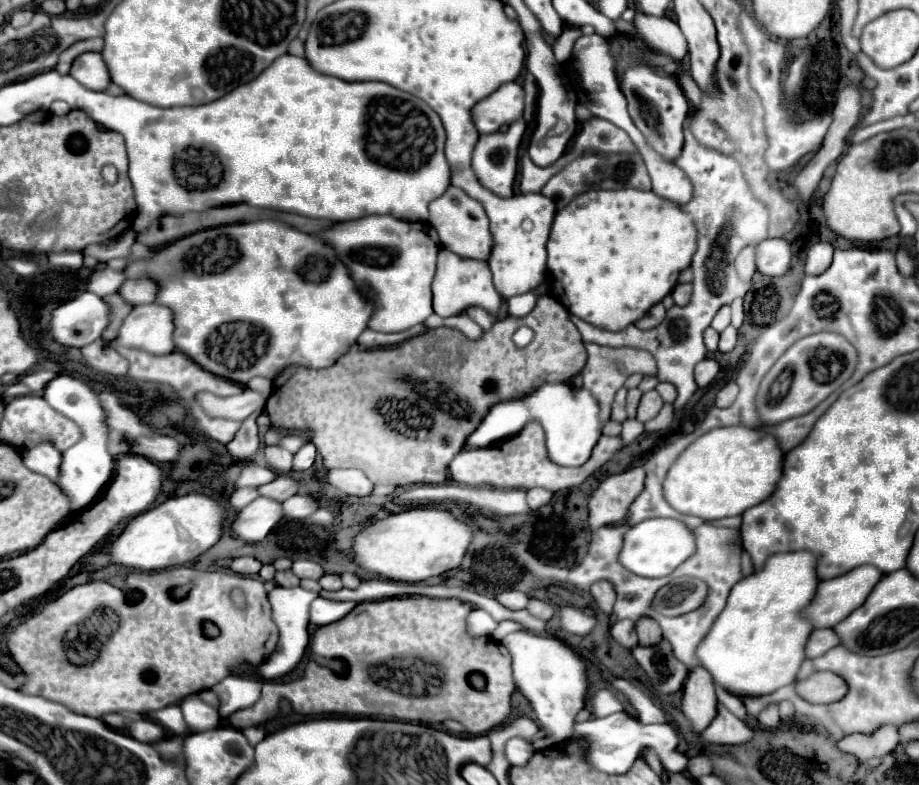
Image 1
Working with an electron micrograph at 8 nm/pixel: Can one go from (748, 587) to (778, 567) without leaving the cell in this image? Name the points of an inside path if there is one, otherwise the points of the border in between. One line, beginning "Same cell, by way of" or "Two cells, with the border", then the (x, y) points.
Same cell, by way of (766, 582)

